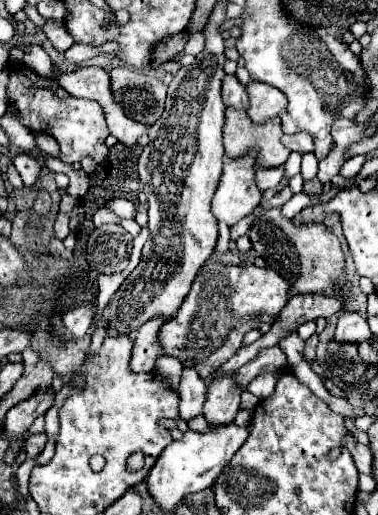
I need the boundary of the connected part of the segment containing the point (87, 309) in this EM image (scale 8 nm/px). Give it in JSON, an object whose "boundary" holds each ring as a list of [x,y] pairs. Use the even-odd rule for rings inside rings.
{"boundary":[[[93,303],[79,305],[79,307],[69,309],[67,313],[63,313],[63,325],[73,333],[75,339],[81,339],[81,337],[87,335],[89,327],[91,327],[93,313],[95,313],[95,305]]]}

